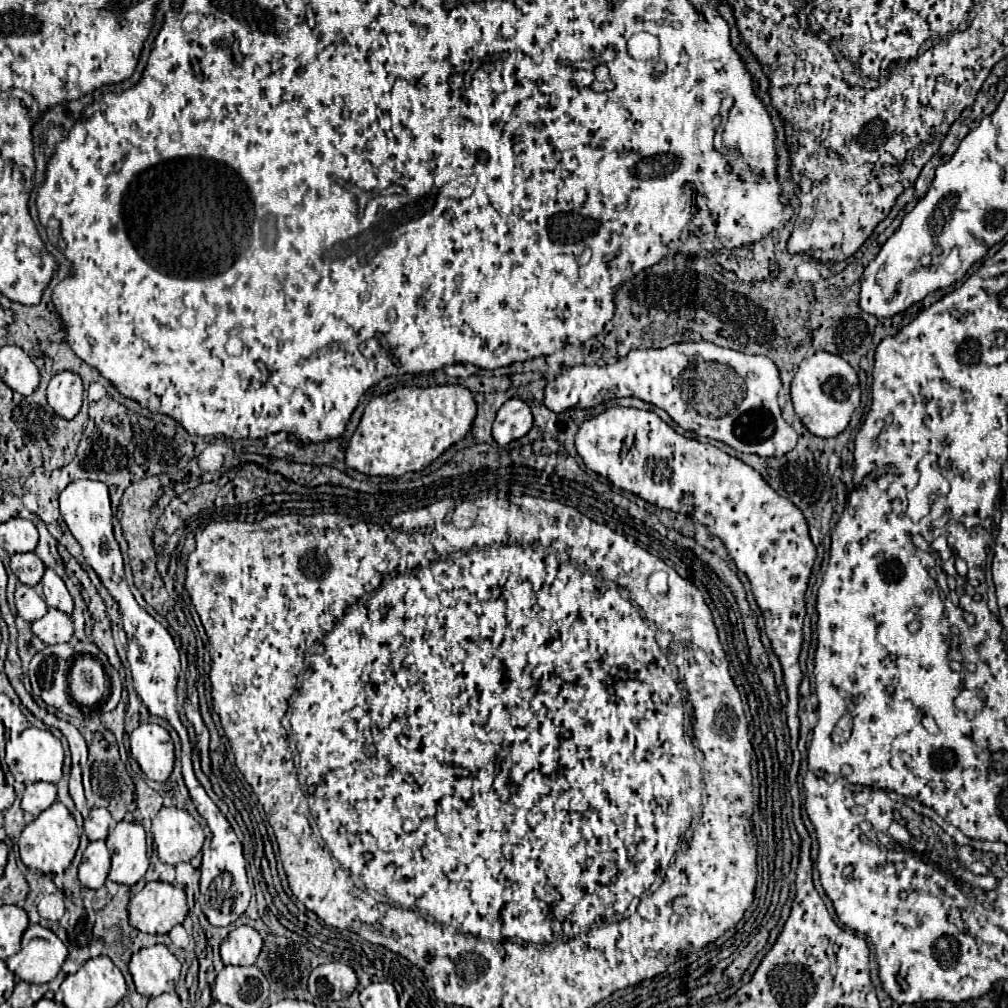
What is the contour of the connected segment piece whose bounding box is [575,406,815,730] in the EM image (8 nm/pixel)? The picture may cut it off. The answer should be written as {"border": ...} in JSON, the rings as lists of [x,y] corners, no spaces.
{"border":[[[609,408],[603,414],[585,420],[579,426],[575,436],[575,446],[585,462],[585,466],[599,476],[607,478],[613,486],[631,492],[645,502],[651,502],[659,508],[681,512],[691,516],[695,522],[703,524],[711,534],[721,538],[735,566],[747,574],[751,582],[751,592],[761,608],[765,618],[765,632],[771,640],[773,652],[777,654],[783,666],[783,680],[789,694],[787,718],[789,728],[799,730],[797,718],[797,698],[801,684],[801,668],[799,668],[799,652],[803,644],[803,620],[805,620],[805,590],[811,576],[811,568],[815,562],[815,546],[809,538],[807,522],[797,506],[793,506],[787,498],[781,498],[763,478],[747,466],[745,462],[721,452],[713,444],[703,444],[697,440],[683,438],[671,426],[667,426],[655,412],[637,410],[637,408]]]}

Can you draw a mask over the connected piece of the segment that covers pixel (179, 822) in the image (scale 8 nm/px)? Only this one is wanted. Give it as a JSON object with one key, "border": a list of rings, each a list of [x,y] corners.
{"border":[[[175,806],[161,808],[157,812],[151,832],[157,844],[159,860],[171,866],[195,858],[205,840],[201,824],[191,814]]]}

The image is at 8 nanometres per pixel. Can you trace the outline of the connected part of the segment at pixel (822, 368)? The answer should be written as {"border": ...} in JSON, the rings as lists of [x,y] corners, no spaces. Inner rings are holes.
{"border":[[[817,352],[811,358],[803,360],[791,382],[791,400],[795,412],[801,418],[803,426],[819,438],[833,438],[841,434],[847,428],[855,408],[859,406],[859,398],[861,390],[857,372],[843,358],[837,358],[829,352]]]}

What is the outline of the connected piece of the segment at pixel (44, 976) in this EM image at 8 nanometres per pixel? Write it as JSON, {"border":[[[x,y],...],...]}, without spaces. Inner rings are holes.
{"border":[[[39,924],[23,932],[21,950],[7,960],[7,968],[29,984],[51,982],[68,956],[67,946],[49,930]]]}

